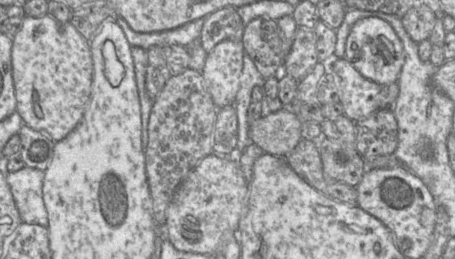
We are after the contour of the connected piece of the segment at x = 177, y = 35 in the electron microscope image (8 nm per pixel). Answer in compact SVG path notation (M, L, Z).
M121 17L116 19L116 23L123 30L131 46L137 46L147 50L152 46L166 46L172 44L189 47L198 41L204 19L205 18L194 20L175 29L151 33L133 31L128 23L125 20L123 21Z

